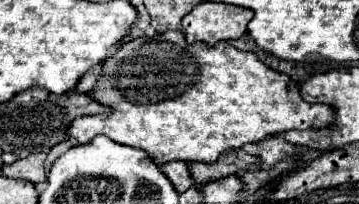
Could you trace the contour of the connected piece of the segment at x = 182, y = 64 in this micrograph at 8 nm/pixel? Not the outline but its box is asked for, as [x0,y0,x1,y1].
[68,30,336,166]

